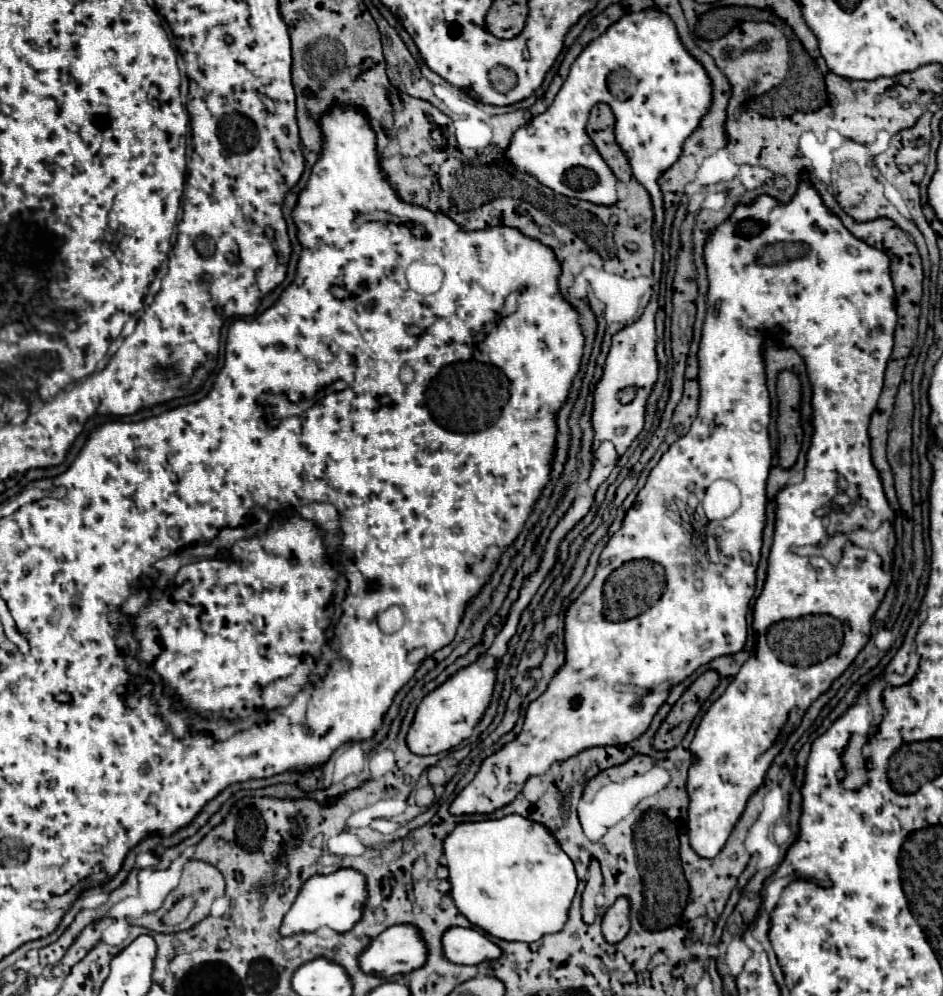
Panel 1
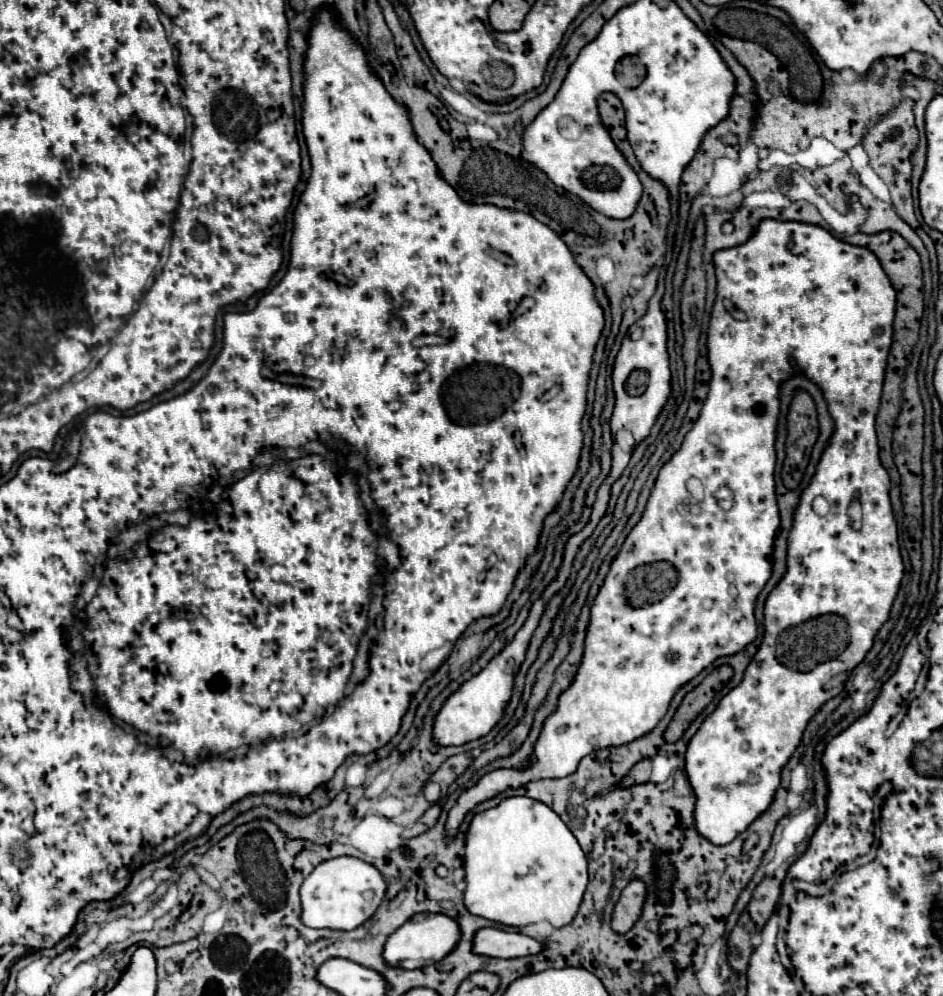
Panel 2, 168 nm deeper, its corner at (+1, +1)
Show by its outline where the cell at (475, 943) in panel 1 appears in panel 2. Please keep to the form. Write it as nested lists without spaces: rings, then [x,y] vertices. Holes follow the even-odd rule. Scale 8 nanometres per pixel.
[[[495,927],[481,929],[477,933],[477,939],[473,941],[473,951],[487,957],[501,957],[501,959],[515,959],[525,955],[535,955],[543,951],[543,943],[523,935],[523,933],[511,933]]]

